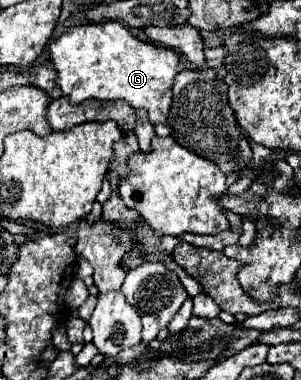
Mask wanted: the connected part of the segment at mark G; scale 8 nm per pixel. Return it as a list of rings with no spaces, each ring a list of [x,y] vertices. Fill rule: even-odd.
[[[117,21],[71,27],[49,45],[49,51],[51,63],[59,73],[57,85],[71,103],[83,103],[87,99],[123,99],[135,109],[147,109],[153,125],[167,123],[173,97],[171,87],[181,61],[179,53],[139,41]]]

